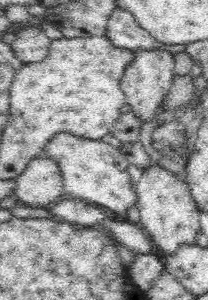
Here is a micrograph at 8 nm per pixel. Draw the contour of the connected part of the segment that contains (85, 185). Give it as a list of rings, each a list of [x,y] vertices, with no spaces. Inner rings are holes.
[[[59,132],[43,150],[43,156],[55,160],[61,170],[63,190],[65,197],[86,201],[91,204],[98,204],[109,208],[116,214],[127,214],[128,208],[137,204],[137,194],[133,182],[128,174],[129,162],[121,151],[112,145],[103,142],[101,139],[92,140],[83,136],[76,136],[70,132]]]

